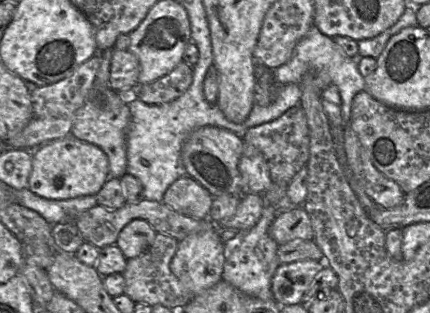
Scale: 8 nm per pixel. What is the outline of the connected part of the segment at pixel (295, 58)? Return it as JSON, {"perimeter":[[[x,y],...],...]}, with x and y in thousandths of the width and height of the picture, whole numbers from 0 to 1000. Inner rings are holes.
{"perimeter":[[[726,80],[714,109],[686,147],[677,185],[633,227],[640,262],[649,272],[700,268],[714,236],[760,233],[770,249],[770,272],[779,272],[788,288],[793,367],[802,396],[809,396],[821,313],[849,284],[847,246],[833,224],[830,188],[809,182],[770,118],[749,109],[733,80]]]}

